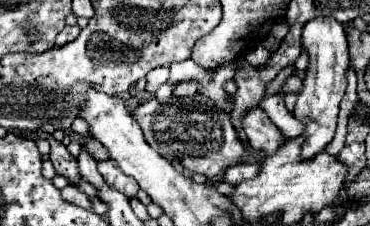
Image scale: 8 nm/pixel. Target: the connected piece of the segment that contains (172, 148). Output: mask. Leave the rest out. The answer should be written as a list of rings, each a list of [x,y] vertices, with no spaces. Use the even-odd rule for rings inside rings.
[[[203,94],[187,96],[187,98],[169,98],[167,102],[159,102],[157,98],[139,104],[133,114],[135,122],[139,122],[147,144],[157,150],[169,162],[181,162],[191,172],[205,174],[207,178],[217,176],[221,170],[229,166],[237,166],[241,162],[253,162],[263,158],[261,152],[253,152],[243,146],[237,138],[235,128],[231,126],[229,114],[223,110],[213,110],[215,102],[211,102]],[[255,156],[255,158],[253,158]]]

